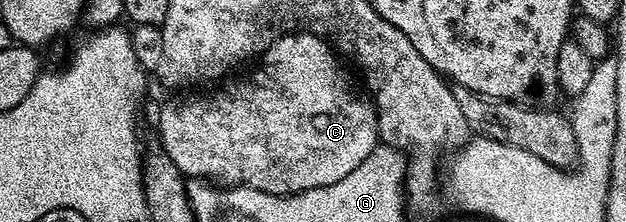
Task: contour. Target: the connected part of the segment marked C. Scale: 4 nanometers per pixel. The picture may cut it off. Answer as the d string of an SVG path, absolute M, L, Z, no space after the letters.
M296 30L280 36L263 53L258 61L258 64L260 63L259 68L253 69L251 76L237 81L228 92L215 92L212 96L191 96L188 100L177 102L175 100L168 103L165 110L162 111L161 120L157 125L158 131L163 131L162 151L166 152L172 162L182 170L184 177L198 178L204 182L218 182L223 186L256 188L265 194L284 198L295 198L305 190L324 188L325 186L333 186L333 182L341 182L341 178L353 174L353 170L357 170L357 166L361 166L361 162L365 162L365 158L369 158L369 154L380 143L380 139L374 103L362 91L359 93L355 89L350 74L339 65L338 59L340 60L340 57L337 55L336 49L332 48L323 37L315 36L312 32Z

